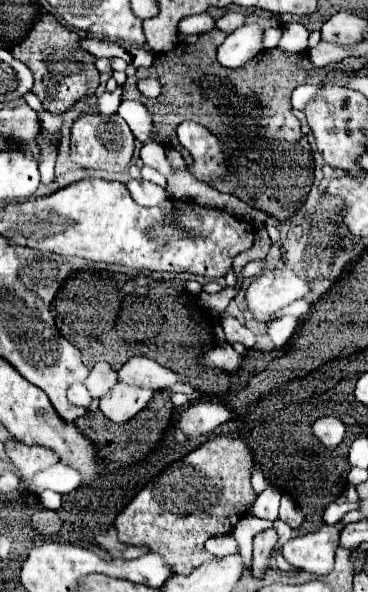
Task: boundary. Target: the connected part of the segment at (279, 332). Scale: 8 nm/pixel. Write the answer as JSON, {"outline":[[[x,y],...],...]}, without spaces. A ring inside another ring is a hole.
{"outline":[[[285,316],[285,318],[279,318],[279,320],[273,320],[269,326],[267,326],[267,334],[271,340],[277,342],[277,348],[283,348],[289,338],[297,332],[301,320],[295,318],[295,316]]]}

